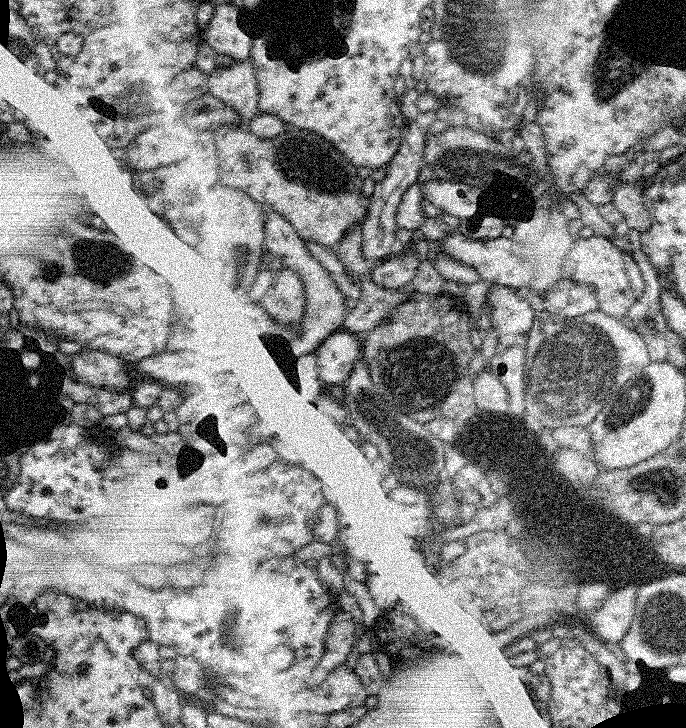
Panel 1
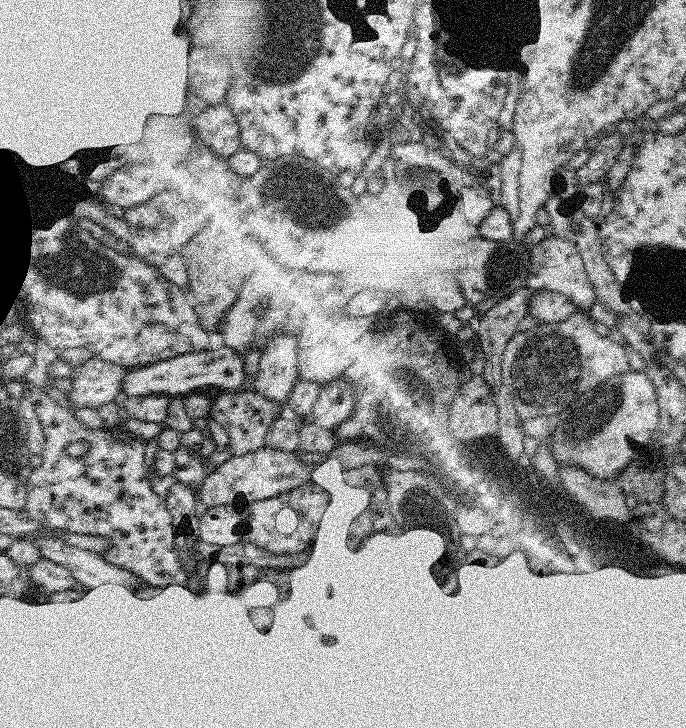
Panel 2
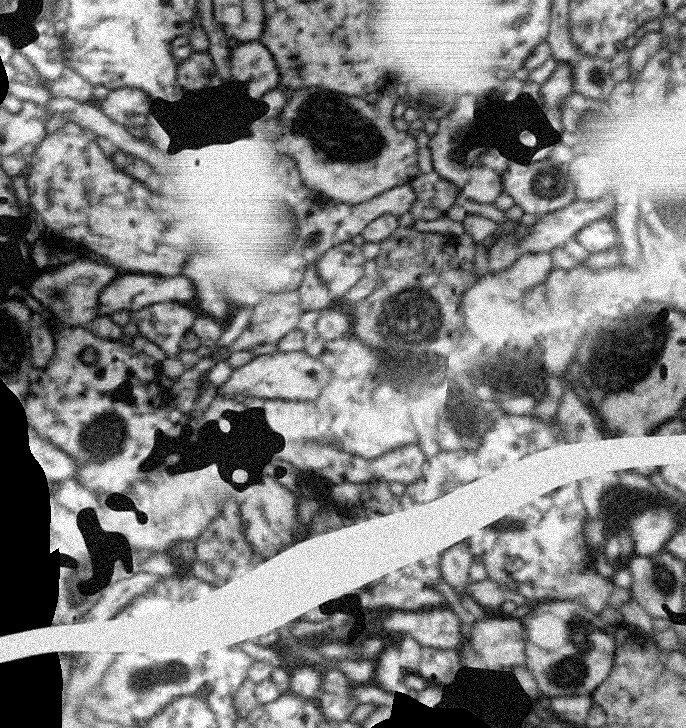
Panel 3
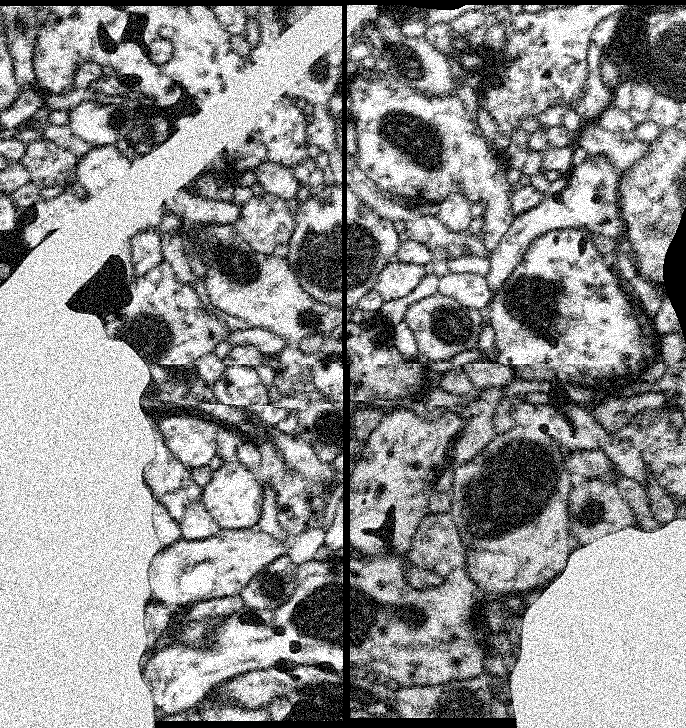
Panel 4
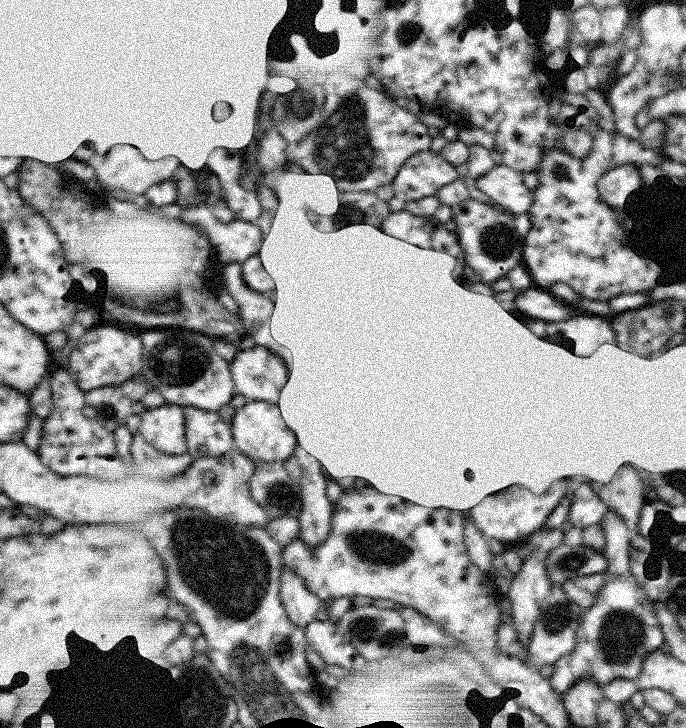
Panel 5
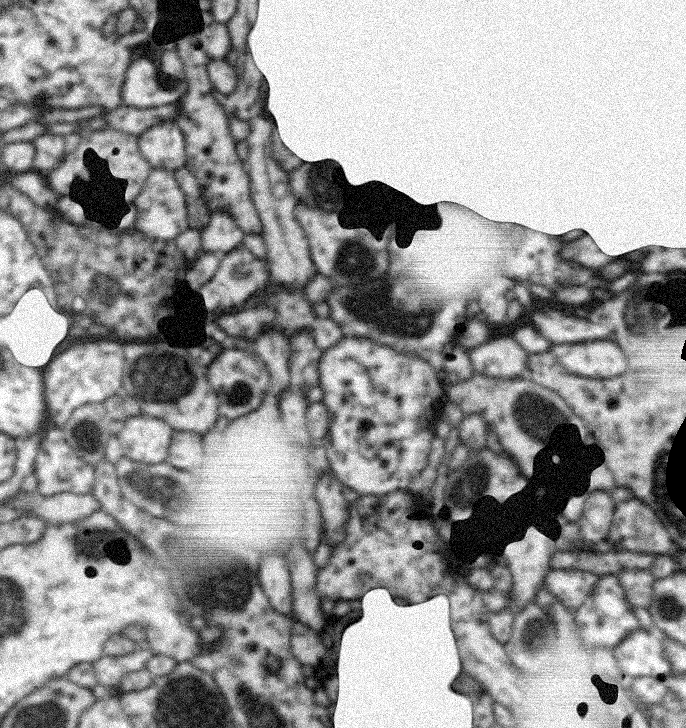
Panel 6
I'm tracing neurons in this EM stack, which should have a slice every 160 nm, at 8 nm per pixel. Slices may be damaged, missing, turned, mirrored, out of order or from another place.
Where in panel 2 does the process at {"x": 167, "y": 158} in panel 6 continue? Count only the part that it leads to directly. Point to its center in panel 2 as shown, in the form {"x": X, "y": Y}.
{"x": 217, "y": 125}

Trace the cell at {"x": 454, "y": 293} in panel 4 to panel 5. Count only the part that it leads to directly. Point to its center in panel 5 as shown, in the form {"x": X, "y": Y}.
{"x": 505, "y": 187}

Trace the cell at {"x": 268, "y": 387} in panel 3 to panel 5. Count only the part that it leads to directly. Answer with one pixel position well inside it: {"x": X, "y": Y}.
{"x": 264, "y": 433}

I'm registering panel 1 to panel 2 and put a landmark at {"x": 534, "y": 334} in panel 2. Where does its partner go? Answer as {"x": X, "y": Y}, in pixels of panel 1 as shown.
{"x": 560, "y": 334}

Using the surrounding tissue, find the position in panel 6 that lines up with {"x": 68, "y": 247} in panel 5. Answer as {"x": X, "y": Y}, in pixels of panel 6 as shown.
{"x": 45, "y": 266}

